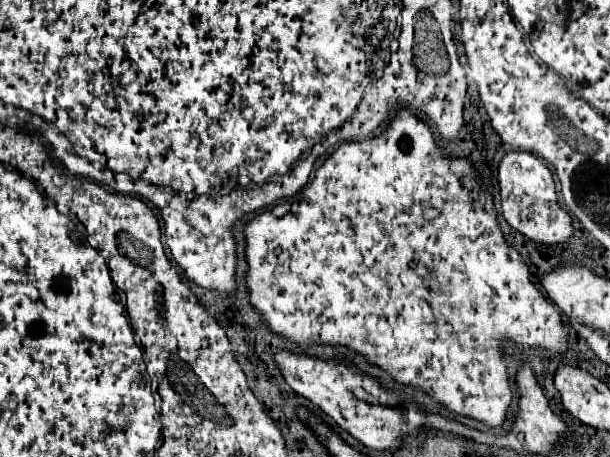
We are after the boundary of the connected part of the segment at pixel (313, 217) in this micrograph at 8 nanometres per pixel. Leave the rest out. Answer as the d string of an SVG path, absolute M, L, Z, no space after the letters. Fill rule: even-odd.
M400 110L382 136L366 142L342 144L326 158L326 162L318 168L314 180L302 190L302 194L298 194L298 198L290 202L290 210L276 214L276 208L268 208L246 224L246 256L250 266L246 284L250 288L252 306L262 312L262 318L268 322L270 330L280 332L298 344L324 342L350 346L356 352L364 354L370 362L376 362L378 366L388 370L388 374L394 376L398 382L424 388L452 412L484 420L490 426L502 424L504 414L512 402L512 392L508 386L508 366L500 358L500 340L508 338L524 346L538 344L546 346L552 352L562 352L568 330L560 322L558 308L548 302L542 292L530 282L528 266L522 262L520 254L506 244L498 228L492 196L488 196L486 192L480 194L478 190L464 188L462 180L470 174L472 164L466 158L446 158L438 150L430 128L408 110ZM410 262L416 262L416 268L410 268Z

